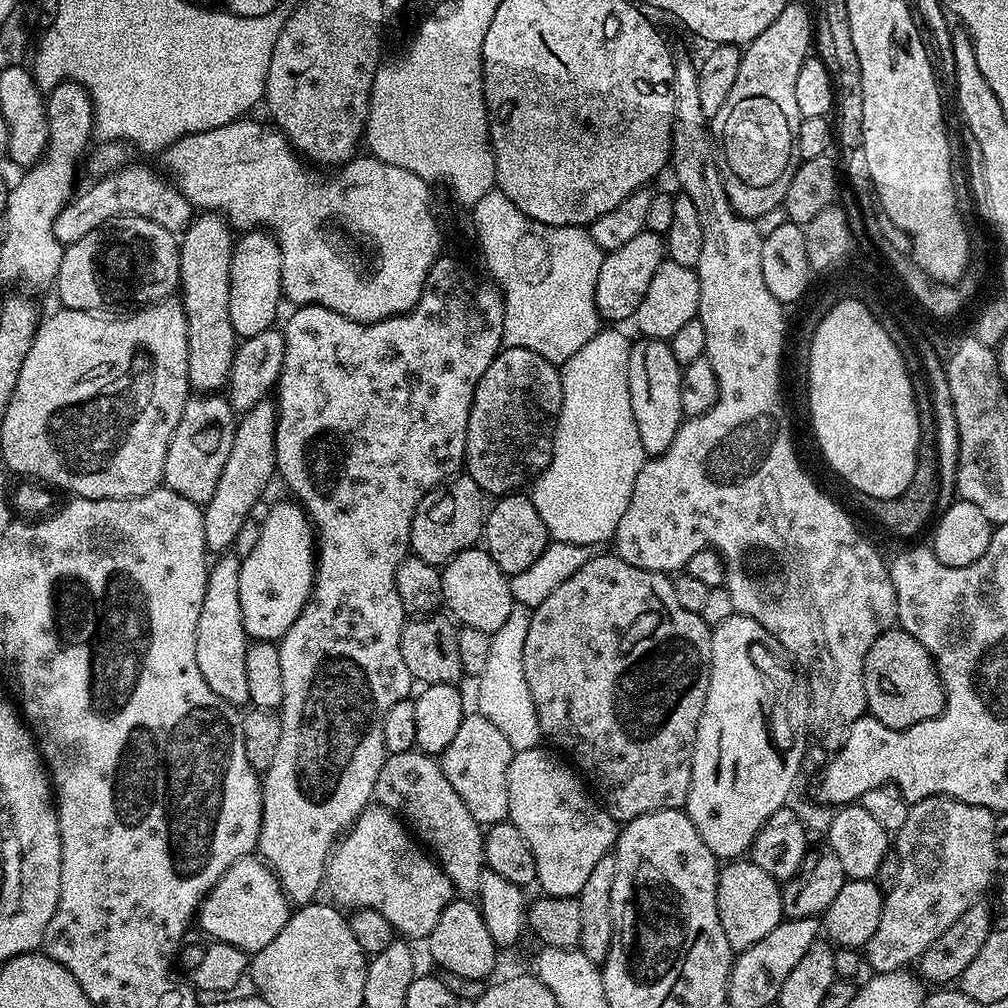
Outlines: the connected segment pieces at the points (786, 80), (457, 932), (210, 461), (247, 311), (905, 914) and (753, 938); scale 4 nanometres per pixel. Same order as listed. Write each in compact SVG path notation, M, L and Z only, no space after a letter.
M788 3L758 34L758 38L751 40L742 52L742 66L738 66L738 79L734 87L718 110L718 114L711 117L710 135L714 141L716 164L720 167L720 177L728 195L728 201L734 211L740 216L755 218L766 214L766 210L781 207L784 195L790 186L790 178L796 173L794 157L796 156L796 135L801 119L798 114L798 101L794 94L794 86L798 79L798 70L802 70L802 62L814 48L814 12L804 4Z
M454 898L442 910L434 930L426 938L428 952L440 968L445 968L452 976L461 976L464 980L487 981L496 968L498 946L486 930L486 922L480 913L479 903L467 898Z
M196 394L189 398L166 450L163 487L182 494L182 498L190 498L195 504L208 504L214 498L218 478L222 478L222 466L226 466L226 457L234 442L237 419L237 413L223 395Z
M248 230L235 241L230 258L230 323L234 326L237 337L262 334L277 322L276 311L282 305L282 254L275 235L267 230Z
M928 796L917 800L906 814L902 830L895 833L898 854L898 882L884 897L878 930L862 952L873 973L905 969L919 961L929 948L971 904L977 903L996 872L998 853L994 846L994 813L949 796Z
M737 858L729 860L718 871L718 922L722 922L722 931L726 933L726 942L730 942L733 953L745 952L754 942L762 942L774 926L778 926L780 921L785 919L782 910L782 894L780 893L781 881L775 880L762 866L758 866L751 858Z

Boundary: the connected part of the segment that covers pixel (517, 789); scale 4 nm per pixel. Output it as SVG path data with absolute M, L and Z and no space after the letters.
M537 746L512 753L510 770L506 774L507 819L522 834L522 838L526 838L528 848L532 851L536 863L535 883L540 884L539 891L549 896L579 897L586 878L590 878L591 872L594 871L594 866L598 866L600 859L613 851L618 835L618 822L607 807L601 806L593 799L577 769L567 759L561 758L555 751L552 752L547 752L544 746Z

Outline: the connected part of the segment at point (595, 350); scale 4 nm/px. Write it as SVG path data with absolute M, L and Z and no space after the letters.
M605 327L574 358L570 358L560 368L560 377L562 378L562 410L556 423L556 437L552 439L552 457L550 462L544 467L543 472L536 477L530 488L530 495L534 502L534 510L542 517L542 522L546 522L546 530L552 540L558 542L570 542L571 544L587 544L597 546L613 539L618 530L618 522L622 522L622 514L626 514L626 506L630 506L630 494L634 490L634 478L638 478L638 470L642 470L646 459L646 453L642 446L642 438L638 438L638 426L634 422L634 410L630 406L630 378L628 377L628 367L630 366L630 350L633 346L631 339L627 340L620 332L615 332L615 327Z

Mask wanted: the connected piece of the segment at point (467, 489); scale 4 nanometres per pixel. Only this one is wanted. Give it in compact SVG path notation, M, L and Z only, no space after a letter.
M467 474L449 476L426 492L418 502L410 530L410 548L415 556L443 566L462 550L481 543L486 515L486 493Z

